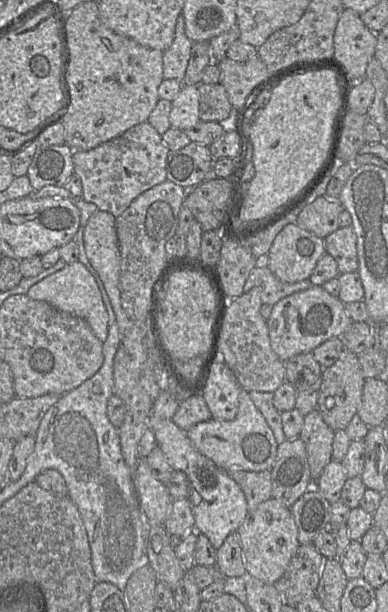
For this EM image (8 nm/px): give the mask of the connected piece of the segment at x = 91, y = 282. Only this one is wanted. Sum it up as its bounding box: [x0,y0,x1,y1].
[26,262,107,342]

